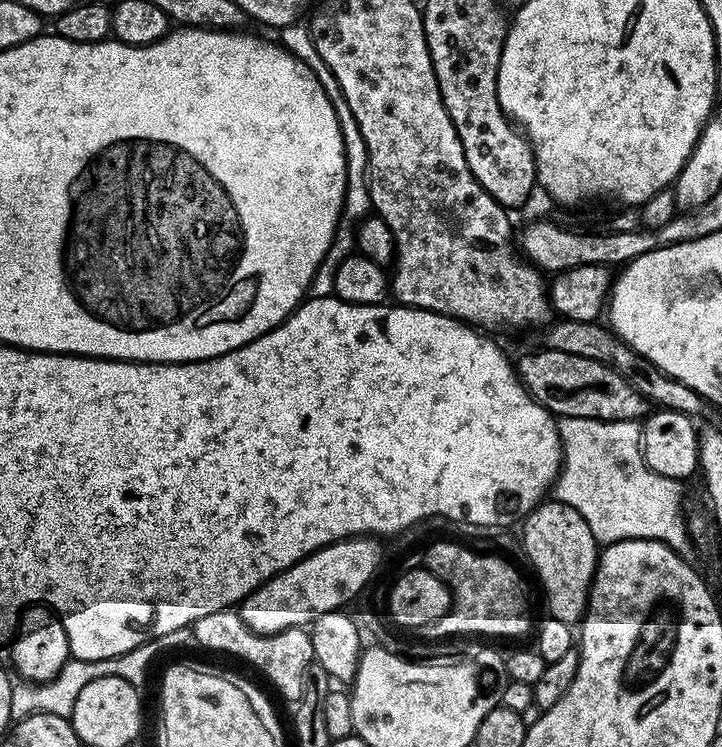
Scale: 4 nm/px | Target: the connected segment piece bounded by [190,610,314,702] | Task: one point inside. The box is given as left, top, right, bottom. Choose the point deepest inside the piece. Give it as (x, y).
(284, 658)

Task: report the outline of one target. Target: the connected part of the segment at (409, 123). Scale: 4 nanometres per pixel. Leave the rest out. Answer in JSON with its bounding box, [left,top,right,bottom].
[310,9,554,329]

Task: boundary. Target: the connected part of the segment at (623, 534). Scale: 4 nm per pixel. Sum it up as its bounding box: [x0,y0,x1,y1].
[554,416,690,554]

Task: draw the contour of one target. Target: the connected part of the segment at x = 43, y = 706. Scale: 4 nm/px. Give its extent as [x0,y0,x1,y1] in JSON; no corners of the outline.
[10,630,186,722]

